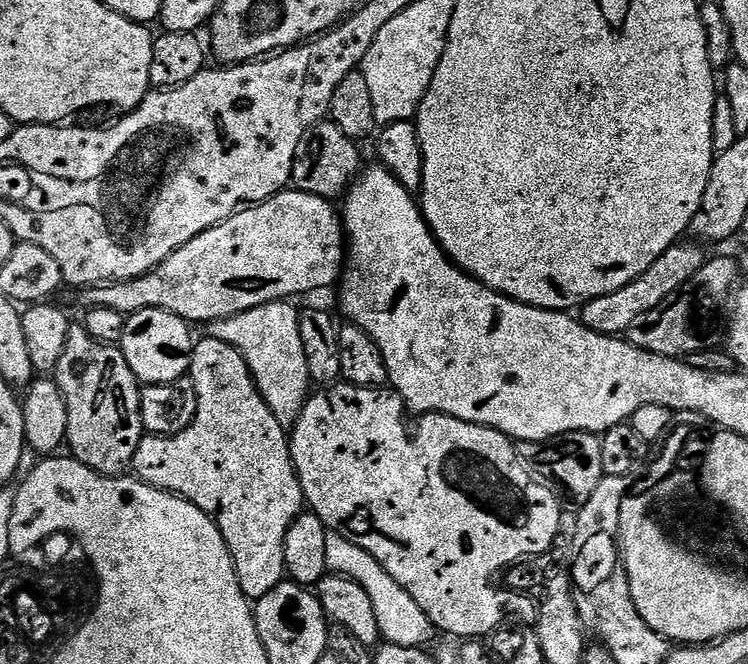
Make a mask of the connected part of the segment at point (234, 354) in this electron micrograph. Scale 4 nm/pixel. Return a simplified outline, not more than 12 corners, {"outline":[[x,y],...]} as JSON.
{"outline":[[197,339],[194,422],[136,479],[216,523],[249,601],[306,501],[238,350]]}

